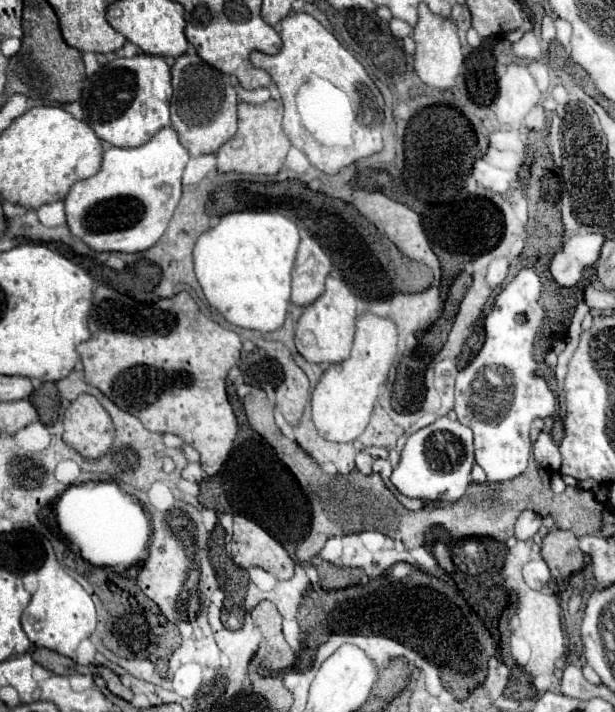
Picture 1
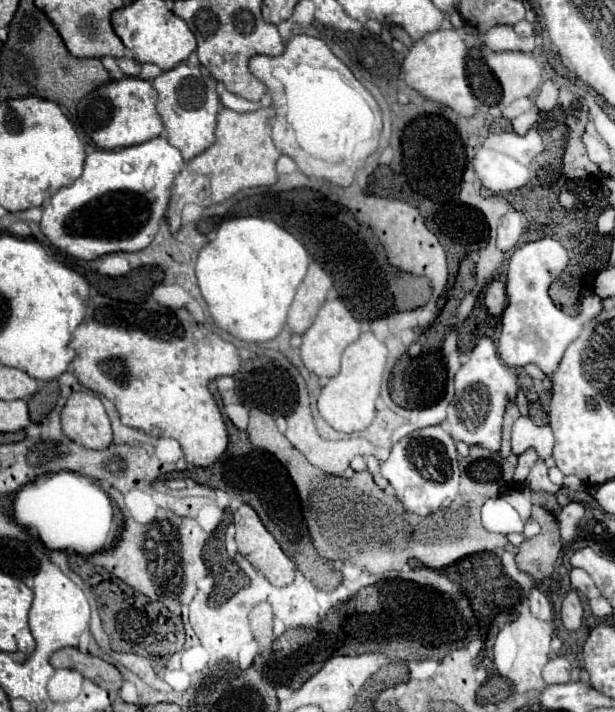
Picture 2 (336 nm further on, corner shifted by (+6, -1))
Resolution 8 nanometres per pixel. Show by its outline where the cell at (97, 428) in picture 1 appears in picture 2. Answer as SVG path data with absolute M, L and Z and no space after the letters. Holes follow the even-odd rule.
M85 391L73 393L61 409L63 433L87 449L109 447L113 433L103 403Z

